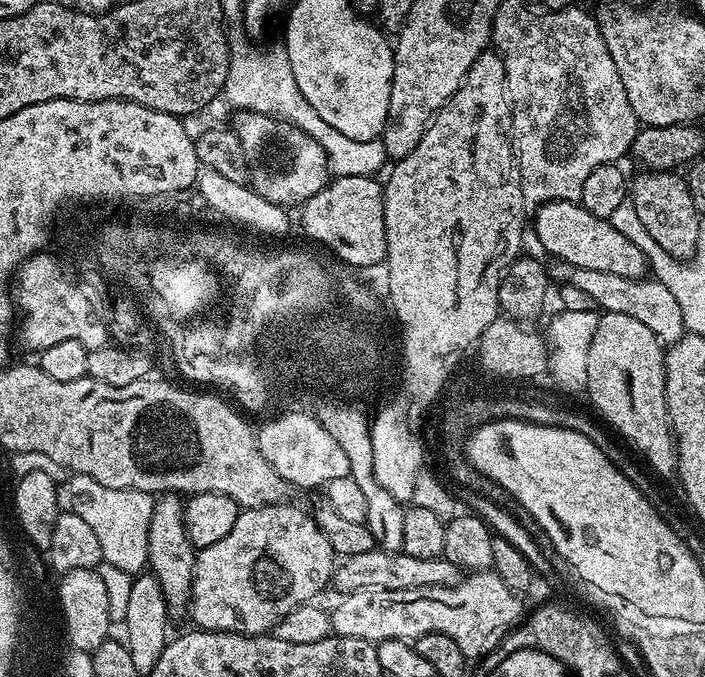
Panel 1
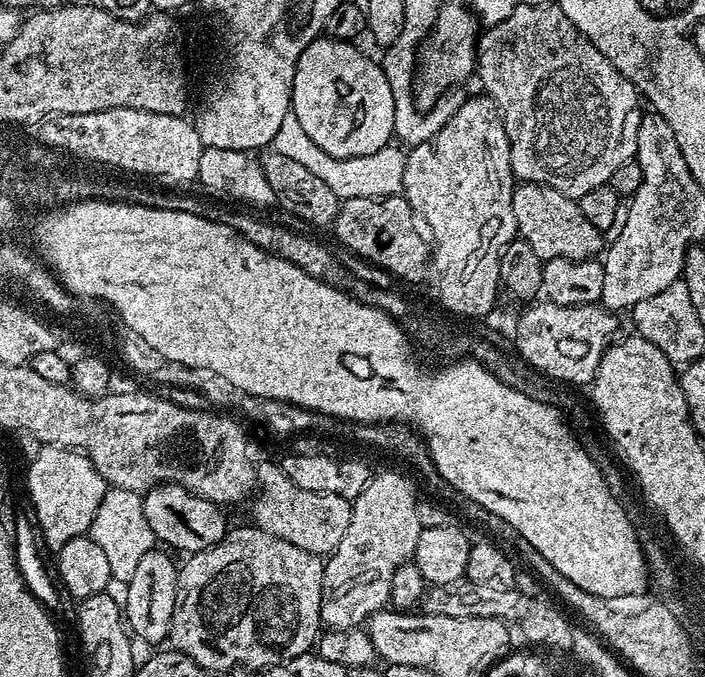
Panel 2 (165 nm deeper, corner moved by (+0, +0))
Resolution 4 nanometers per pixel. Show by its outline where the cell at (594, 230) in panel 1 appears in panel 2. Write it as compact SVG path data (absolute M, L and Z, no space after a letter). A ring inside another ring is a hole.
M520 182L513 187L512 205L519 239L529 243L540 260L587 260L601 255L606 244L605 237L587 221L586 214L582 214L579 203L573 197L541 184Z

